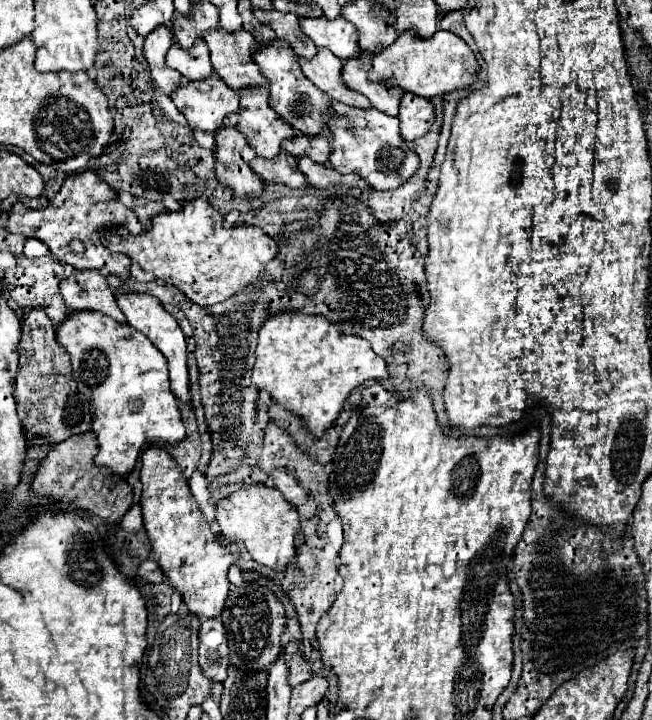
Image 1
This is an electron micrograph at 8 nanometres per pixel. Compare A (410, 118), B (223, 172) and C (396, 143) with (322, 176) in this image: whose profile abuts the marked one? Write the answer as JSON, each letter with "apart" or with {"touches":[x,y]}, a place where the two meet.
{"A":"apart","B":"apart","C":{"touches":[350,173]}}

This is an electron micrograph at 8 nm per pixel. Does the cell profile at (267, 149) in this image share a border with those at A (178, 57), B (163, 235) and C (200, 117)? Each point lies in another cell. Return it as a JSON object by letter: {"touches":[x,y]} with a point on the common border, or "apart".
{"A":"apart","B":"apart","C":{"touches":[236,111]}}

